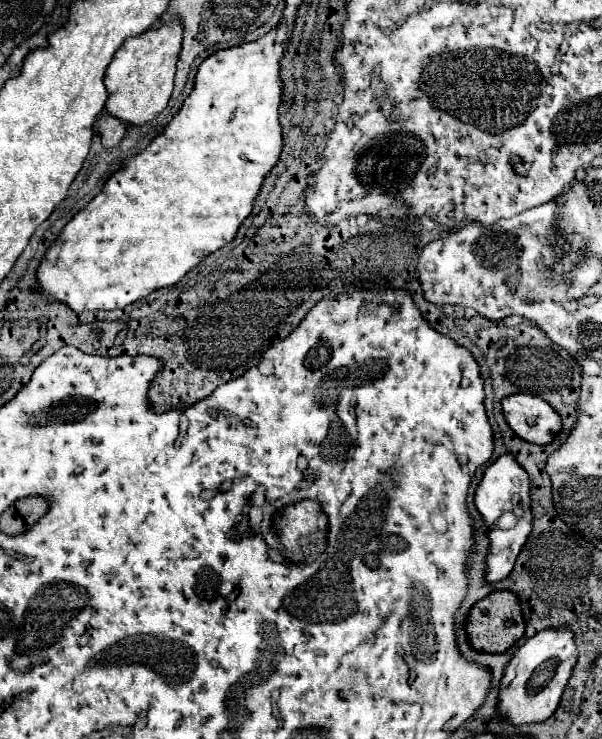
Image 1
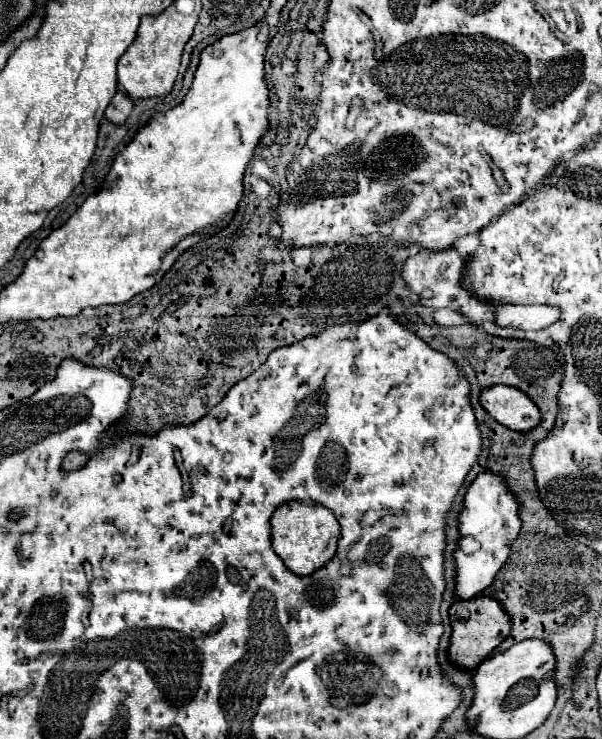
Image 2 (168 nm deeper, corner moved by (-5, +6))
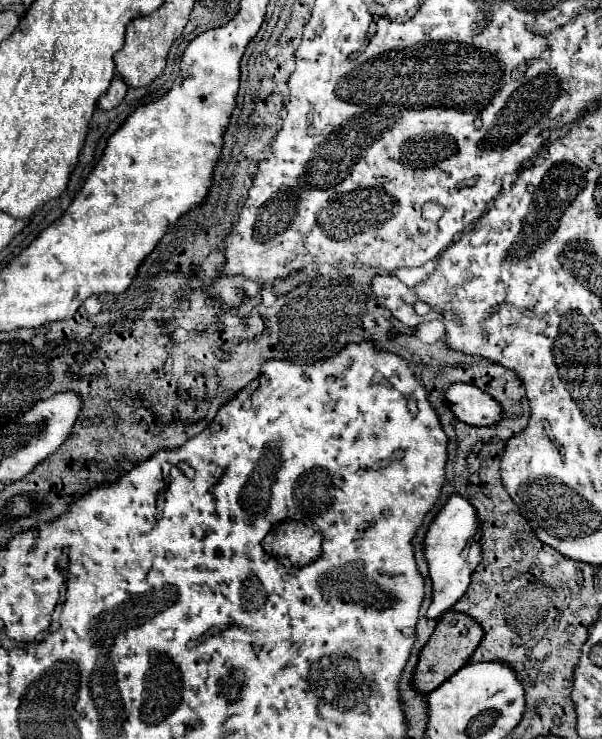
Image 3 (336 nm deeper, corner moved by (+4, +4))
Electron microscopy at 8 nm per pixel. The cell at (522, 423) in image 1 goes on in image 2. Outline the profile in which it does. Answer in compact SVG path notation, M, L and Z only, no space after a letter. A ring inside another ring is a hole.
M512 386L484 388L480 392L480 404L496 422L516 432L532 430L540 422L538 406Z

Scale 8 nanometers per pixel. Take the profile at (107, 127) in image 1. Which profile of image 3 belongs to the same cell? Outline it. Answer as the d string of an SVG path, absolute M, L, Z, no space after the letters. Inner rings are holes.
M115 78L115 80L111 82L109 90L99 98L97 108L99 108L99 110L109 112L109 110L113 110L115 106L119 106L119 102L123 100L123 96L125 96L125 94L127 94L127 86L125 86L125 82L123 82L121 78Z

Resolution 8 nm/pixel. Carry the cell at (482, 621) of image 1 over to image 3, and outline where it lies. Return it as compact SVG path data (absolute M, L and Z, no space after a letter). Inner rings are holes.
M457 610L445 612L437 620L431 640L421 650L415 680L413 680L415 688L423 694L429 694L431 690L435 690L439 684L443 684L447 678L451 678L459 668L463 668L471 660L471 656L477 650L477 646L481 644L481 640L483 640L483 628L477 624L477 620L473 620L469 614L461 614Z

